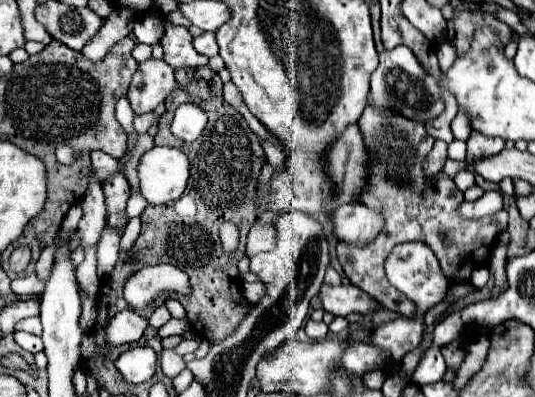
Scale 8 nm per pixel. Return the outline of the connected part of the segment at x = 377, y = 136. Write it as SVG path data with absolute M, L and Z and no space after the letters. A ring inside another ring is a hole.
M368 104L358 120L358 126L368 152L368 178L364 182L360 200L372 208L382 210L386 224L376 240L372 240L368 246L340 242L338 260L352 286L372 294L384 308L412 318L416 306L400 290L388 284L384 274L384 260L390 250L402 242L424 242L436 254L450 286L468 284L472 270L488 264L486 258L496 244L496 236L508 226L508 212L502 208L496 214L474 220L466 220L458 214L458 206L464 202L464 194L456 188L452 178L428 180L428 176L424 176L424 160L434 146L434 138L428 136L424 124L404 120L404 116L394 116L394 112L376 112L376 108ZM440 230L448 232L448 240L440 238Z

